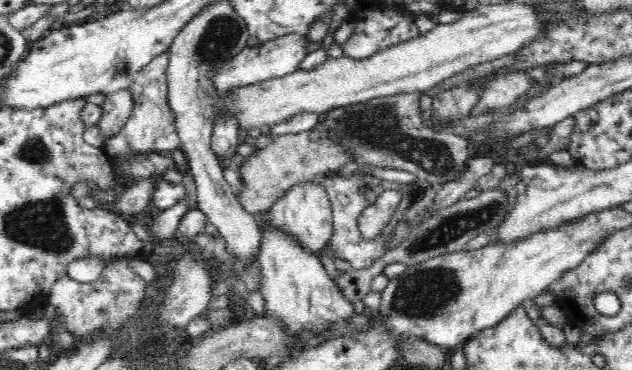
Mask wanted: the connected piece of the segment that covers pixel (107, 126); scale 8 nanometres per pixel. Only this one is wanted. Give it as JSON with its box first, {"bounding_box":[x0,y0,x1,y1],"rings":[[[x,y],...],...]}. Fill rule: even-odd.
{"bounding_box":[98,86,134,139],"rings":[[[131,86],[106,96],[102,106],[103,116],[98,124],[101,127],[103,138],[106,139],[117,134],[125,126],[133,112],[134,103]]]}

